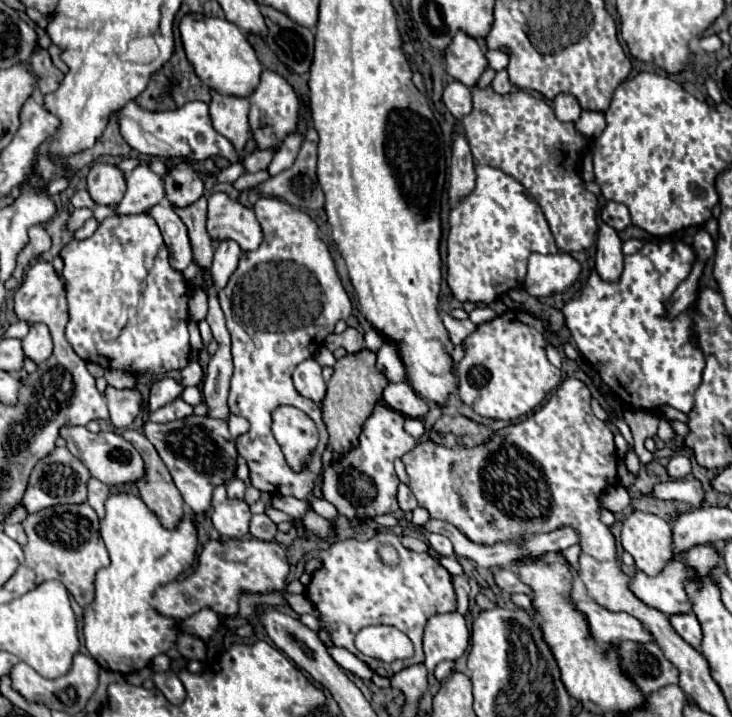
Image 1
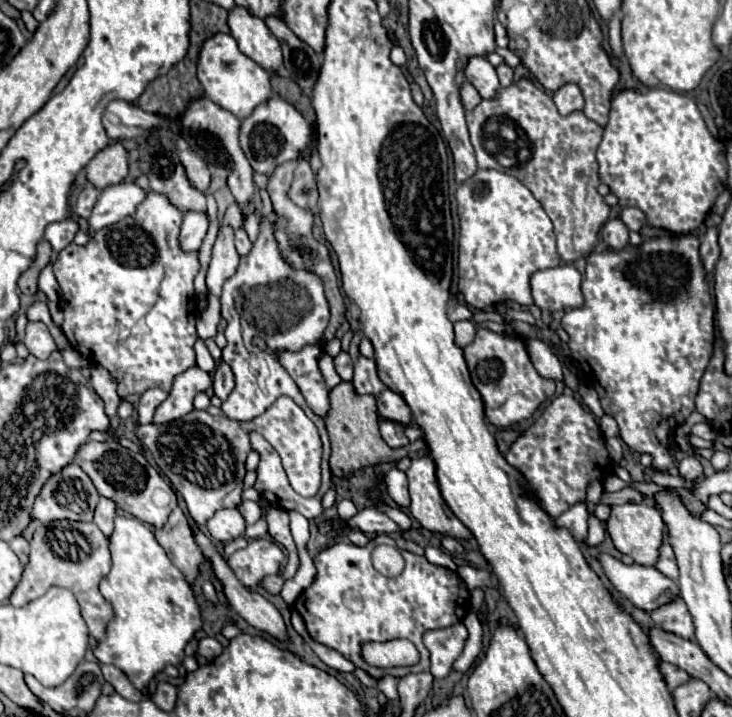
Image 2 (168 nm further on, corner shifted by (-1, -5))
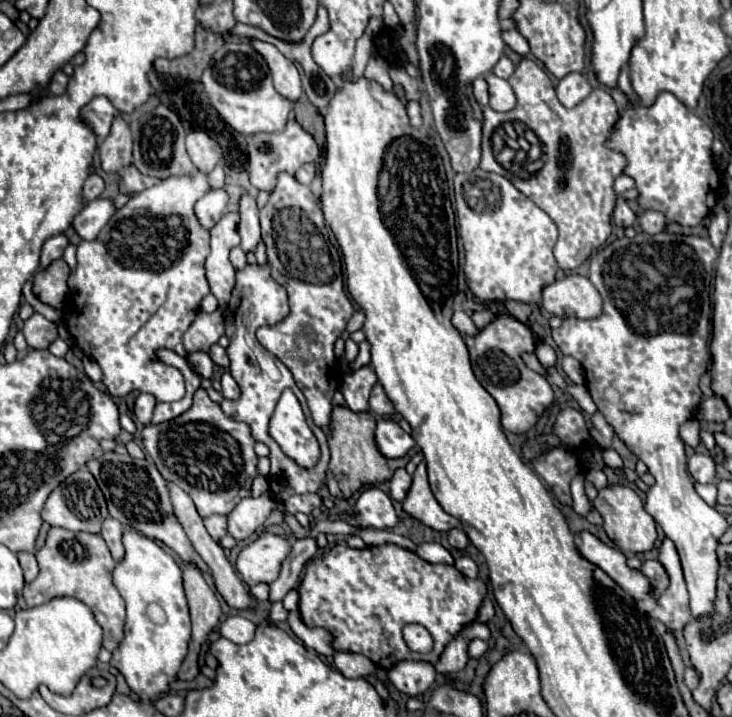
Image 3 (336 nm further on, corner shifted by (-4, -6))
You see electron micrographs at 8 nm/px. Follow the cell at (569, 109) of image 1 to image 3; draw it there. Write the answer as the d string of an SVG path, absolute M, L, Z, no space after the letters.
M572 73L572 75L562 77L556 87L556 95L564 107L578 105L590 91L592 87L582 73Z

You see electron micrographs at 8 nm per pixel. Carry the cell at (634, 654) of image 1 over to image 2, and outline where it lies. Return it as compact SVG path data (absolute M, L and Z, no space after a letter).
M659 662L657 666L659 666L659 672L663 674L669 690L675 690L677 686L681 686L681 684L685 684L689 680L689 674L685 670L681 670L681 668L677 668L677 666L669 664L669 662Z

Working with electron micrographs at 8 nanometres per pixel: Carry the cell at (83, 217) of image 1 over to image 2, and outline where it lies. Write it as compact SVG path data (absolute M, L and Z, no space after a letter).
M65 218L61 222L49 224L43 238L53 246L53 250L59 252L59 250L67 248L73 242L77 230L79 230L79 222L75 218Z

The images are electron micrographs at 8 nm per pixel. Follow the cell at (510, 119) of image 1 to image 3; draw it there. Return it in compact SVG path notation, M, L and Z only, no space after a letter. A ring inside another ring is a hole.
M522 57L514 75L508 79L512 89L516 91L518 105L516 109L508 113L498 113L494 109L484 109L484 139L482 139L482 161L480 169L504 175L512 181L512 185L526 195L532 203L536 203L540 209L544 209L550 219L558 227L558 241L554 245L556 263L564 271L574 271L580 267L594 249L598 249L612 233L612 209L616 193L612 189L614 179L624 171L626 157L622 153L616 153L606 147L606 141L618 121L618 109L604 89L592 89L592 93L576 107L566 109L556 93L550 75L544 67L540 67L534 59ZM520 121L528 129L536 133L536 137L542 143L544 149L544 163L542 167L524 177L524 171L512 171L498 163L494 153L494 141L496 135L504 131L506 123ZM560 143L568 145L568 153L572 161L566 169L566 183L560 185L560 179L564 179L564 169L560 167Z

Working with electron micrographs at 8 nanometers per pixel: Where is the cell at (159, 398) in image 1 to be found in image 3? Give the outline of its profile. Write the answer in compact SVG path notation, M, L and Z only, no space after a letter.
M140 393L134 401L134 415L140 423L148 425L150 419L152 419L152 411L154 411L154 405L156 405L156 397L148 395L148 393Z

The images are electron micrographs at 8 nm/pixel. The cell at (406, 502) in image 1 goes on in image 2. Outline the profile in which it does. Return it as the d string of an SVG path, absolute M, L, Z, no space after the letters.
M391 468L385 474L385 482L387 482L387 490L389 490L389 496L393 498L393 502L401 508L407 508L409 506L409 492L407 492L405 472L401 472L397 468Z

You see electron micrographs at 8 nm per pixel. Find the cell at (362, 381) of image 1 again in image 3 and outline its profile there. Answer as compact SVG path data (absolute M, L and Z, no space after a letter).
M334 407L332 423L328 427L328 447L332 457L326 479L326 487L332 497L354 495L364 483L378 485L382 481L388 481L396 471L392 467L394 463L384 455L380 455L374 443L374 429L376 429L376 419L370 413L354 413L346 407Z

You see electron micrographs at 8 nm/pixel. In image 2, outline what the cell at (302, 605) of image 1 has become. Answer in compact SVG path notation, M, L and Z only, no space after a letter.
M255 538L243 550L237 550L235 554L231 554L227 560L227 564L235 572L237 580L241 580L241 584L247 588L257 588L265 576L281 572L283 562L285 562L285 554L281 552L281 548L271 538Z

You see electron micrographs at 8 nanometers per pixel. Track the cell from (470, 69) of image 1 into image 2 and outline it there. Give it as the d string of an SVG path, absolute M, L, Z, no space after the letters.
M469 56L465 66L465 80L471 82L483 98L493 98L499 90L497 72L483 56Z

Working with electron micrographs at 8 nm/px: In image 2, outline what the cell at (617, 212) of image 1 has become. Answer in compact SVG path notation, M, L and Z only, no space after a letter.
M623 208L621 214L619 214L619 218L629 228L629 232L639 232L641 224L645 222L645 214L639 208Z

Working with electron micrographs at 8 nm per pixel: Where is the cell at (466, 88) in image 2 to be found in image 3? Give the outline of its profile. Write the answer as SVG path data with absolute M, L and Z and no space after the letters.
M478 77L478 79L474 81L472 91L474 91L474 99L476 99L482 107L486 107L486 105L488 105L488 83L486 83L484 77Z

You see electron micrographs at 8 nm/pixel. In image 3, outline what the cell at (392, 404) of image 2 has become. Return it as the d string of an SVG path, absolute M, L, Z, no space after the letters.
M380 383L374 385L372 393L370 393L370 409L378 415L378 417L384 417L384 415L392 415L394 413L394 405L392 401L386 397L384 389Z

